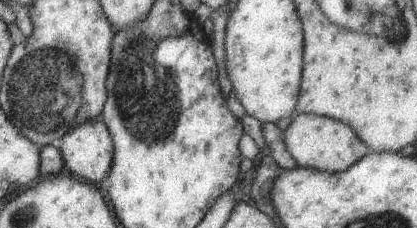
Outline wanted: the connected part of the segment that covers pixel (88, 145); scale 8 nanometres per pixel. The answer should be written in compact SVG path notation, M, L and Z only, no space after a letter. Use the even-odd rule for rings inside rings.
M100 118L75 126L62 137L59 149L65 168L84 181L96 184L110 172L114 143L106 123Z

